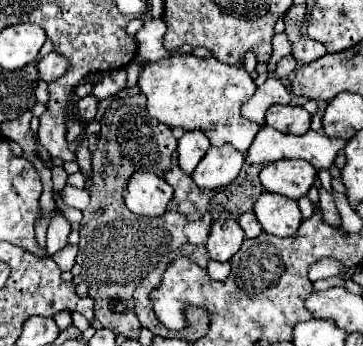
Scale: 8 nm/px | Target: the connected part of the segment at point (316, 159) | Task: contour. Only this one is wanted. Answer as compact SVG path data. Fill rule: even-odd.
M265 126L257 132L247 152L247 162L249 164L271 164L271 162L285 160L285 158L299 158L299 160L307 160L315 170L327 170L335 162L335 156L345 148L345 144L347 142L341 138L329 138L327 134L319 134L315 130L309 130L301 136L293 136L293 134L283 134L283 132L277 132Z

